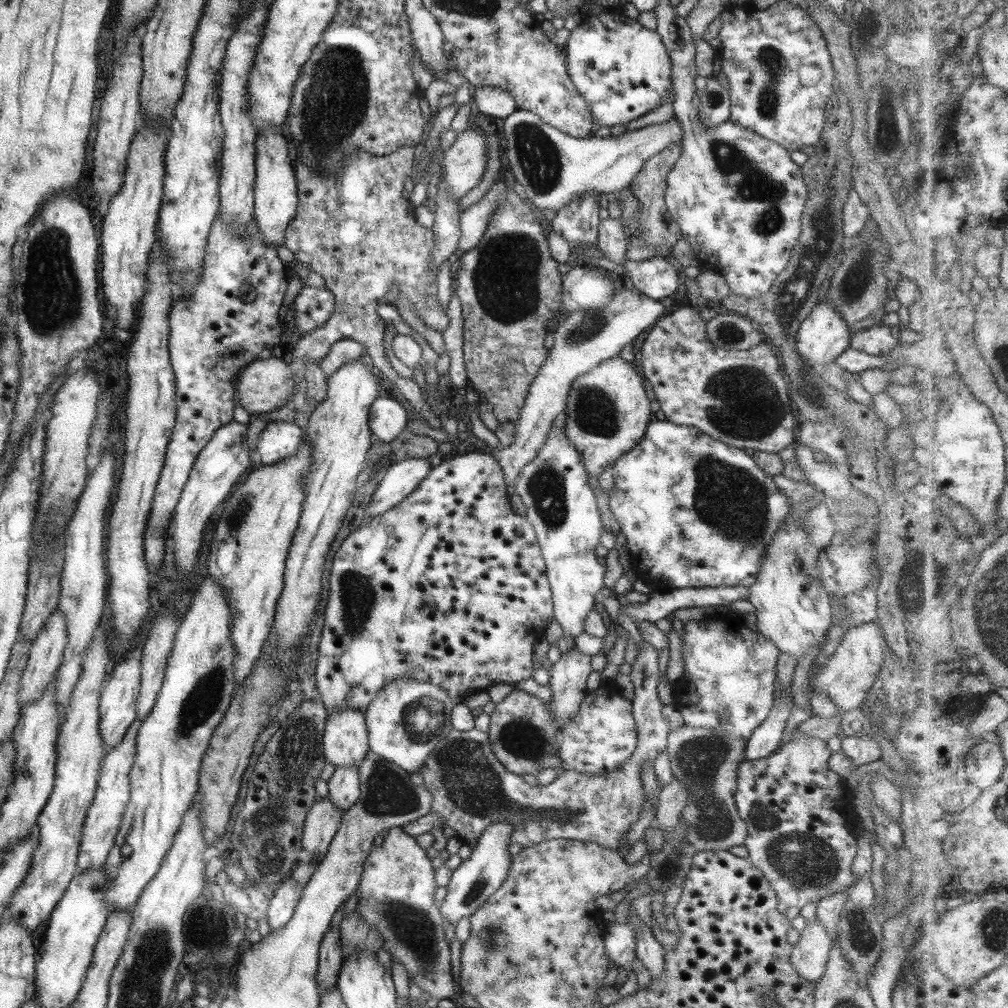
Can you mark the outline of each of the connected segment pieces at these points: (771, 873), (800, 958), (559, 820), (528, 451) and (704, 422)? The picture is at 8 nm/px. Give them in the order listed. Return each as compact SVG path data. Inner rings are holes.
M793 729L791 731L791 739L785 742L782 747L779 747L773 754L769 753L765 758L759 760L741 760L737 770L735 770L735 792L733 800L735 808L737 809L739 817L743 819L746 828L746 838L744 839L744 846L747 849L749 861L756 869L761 871L763 878L767 879L769 887L775 891L775 896L779 902L779 907L782 910L786 908L799 908L801 910L809 903L817 904L819 899L839 891L851 888L853 883L857 882L855 874L851 872L851 863L855 858L857 851L856 836L854 830L857 822L853 818L854 812L849 808L851 800L850 791L844 785L844 780L827 767L827 759L831 756L832 752L827 748L826 741L815 737L805 737L801 733Z
M817 918L811 923L806 923L798 933L798 940L789 952L789 963L801 979L815 984L825 972L825 962L829 954L829 935Z
M642 640L637 655L631 664L629 678L634 689L634 698L631 701L631 714L635 722L637 732L637 747L631 753L631 757L625 759L621 767L613 772L607 771L599 774L580 773L572 770L561 770L554 780L547 785L531 786L519 775L507 772L503 765L495 758L488 735L476 728L459 732L451 729L445 738L433 746L433 750L427 754L423 766L417 770L421 775L422 785L429 791L431 802L429 811L437 813L443 819L444 830L451 828L462 844L469 848L477 845L483 830L491 823L503 821L511 825L511 835L507 844L519 844L521 848L533 846L542 841L564 839L567 841L580 841L599 844L604 848L617 849L620 839L629 826L637 822L639 812L643 808L644 791L641 786L641 764L652 764L657 754L666 748L666 738L669 734L669 722L661 714L661 702L656 692L657 680L657 652L651 644Z
M617 288L611 301L601 305L599 309L575 309L559 323L545 363L539 367L525 395L515 425L514 442L493 451L493 457L501 467L509 496L515 494L513 483L519 478L523 466L531 462L537 456L539 448L543 446L545 434L549 426L552 426L553 419L559 413L563 413L571 380L585 374L597 364L619 355L619 350L637 338L646 326L655 322L661 312L663 312L663 305L659 301L651 300L635 290Z
M684 306L661 317L653 325L641 344L640 352L637 368L640 376L651 384L654 400L659 403L665 421L677 426L693 426L699 432L735 448L750 447L769 453L778 453L796 438L793 427L799 422L789 402L786 382L779 372L775 354L764 342L747 350L715 348L705 334L705 322L699 317L698 310Z

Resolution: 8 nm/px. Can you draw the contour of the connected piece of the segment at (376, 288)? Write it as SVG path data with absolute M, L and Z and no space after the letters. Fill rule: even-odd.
M411 146L399 148L386 156L375 157L360 149L351 151L347 157L342 159L342 164L331 174L315 174L309 172L309 166L300 164L297 158L293 158L292 167L296 178L297 206L295 217L285 230L284 246L287 247L293 259L301 262L309 270L319 274L324 280L324 287L331 291L335 298L335 308L331 317L323 326L302 334L293 346L291 369L295 388L297 388L297 377L295 372L303 374L305 366L309 363L319 364L327 354L331 344L343 338L355 340L366 349L366 354L373 361L373 368L377 368L385 378L395 383L395 388L403 395L407 402L411 403L419 416L432 428L439 428L440 422L432 413L429 405L421 397L419 387L411 378L400 376L390 367L390 363L384 357L382 346L382 335L385 322L377 313L379 304L382 303L385 295L389 292L392 284L397 282L399 292L413 304L414 311L422 320L424 325L440 334L449 323L449 316L445 307L441 307L437 299L437 281L435 274L431 274L431 247L433 247L433 233L430 230L418 226L414 220L413 210L409 200L401 197L403 182L411 174L415 148Z

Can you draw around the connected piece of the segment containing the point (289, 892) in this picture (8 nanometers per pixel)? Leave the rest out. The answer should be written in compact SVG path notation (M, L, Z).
M285 878L279 888L275 889L273 896L268 900L266 912L267 924L270 930L281 930L283 924L291 918L294 906L299 902L303 886L299 888L293 880Z

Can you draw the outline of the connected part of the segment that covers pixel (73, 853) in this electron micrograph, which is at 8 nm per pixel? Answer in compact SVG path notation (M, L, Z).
M100 623L96 627L97 632L94 638L87 644L87 648L85 648L81 674L79 674L73 690L71 690L71 699L68 705L70 710L65 714L63 722L58 728L54 785L49 793L49 798L43 804L43 808L39 811L39 816L37 816L35 822L37 844L34 849L34 855L31 855L31 858L33 858L31 859L31 866L27 869L27 876L23 877L23 884L19 885L19 888L15 890L14 896L11 897L10 904L7 905L5 912L6 917L11 916L11 920L19 920L19 924L25 926L25 930L29 934L33 934L35 928L49 918L49 913L55 908L57 900L61 898L61 894L63 894L69 881L75 875L76 858L80 846L80 830L83 826L85 811L93 800L100 764L105 756L103 742L101 742L99 734L99 713L97 713L97 710L99 696L107 678L105 666L107 666L109 660L109 644L107 644L108 640L105 640L105 635L109 634L109 628L107 625Z

